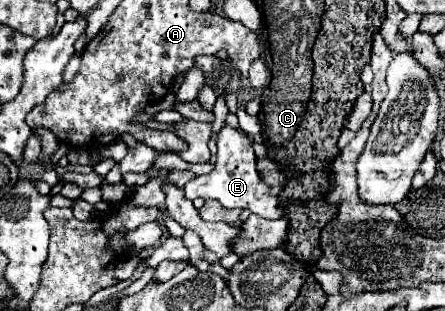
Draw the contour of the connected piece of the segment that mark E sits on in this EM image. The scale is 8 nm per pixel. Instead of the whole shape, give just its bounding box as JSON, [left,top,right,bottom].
[185,126,283,220]

